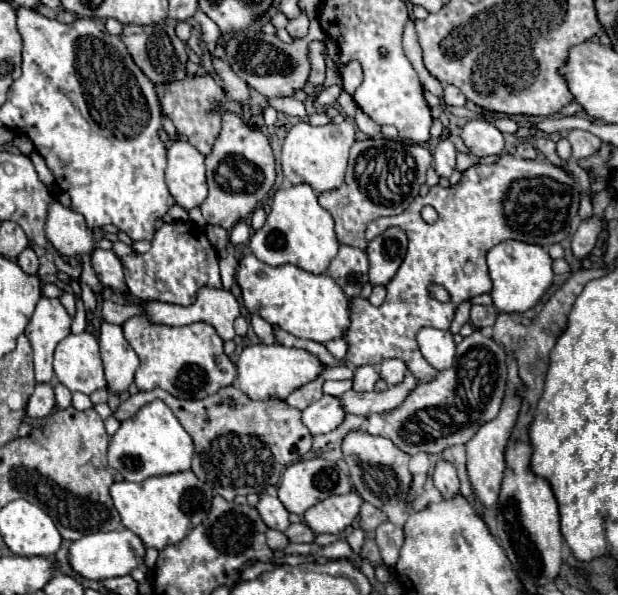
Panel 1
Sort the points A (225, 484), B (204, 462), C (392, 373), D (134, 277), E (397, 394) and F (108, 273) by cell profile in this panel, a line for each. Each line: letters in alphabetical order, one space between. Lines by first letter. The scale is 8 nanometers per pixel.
A B
C
D
E
F

